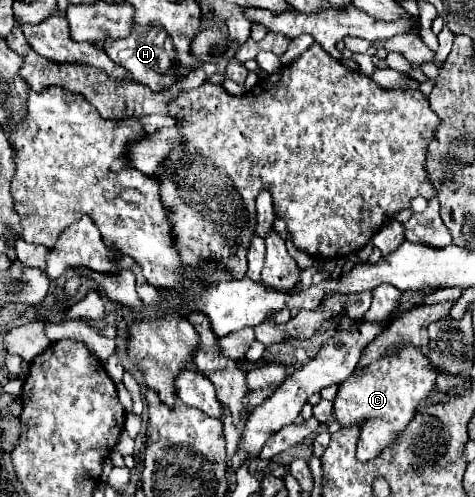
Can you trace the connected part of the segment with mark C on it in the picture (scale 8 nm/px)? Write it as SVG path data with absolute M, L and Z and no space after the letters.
M403 344L397 356L387 356L377 360L365 370L349 376L335 398L335 416L343 428L353 424L359 426L359 442L357 442L357 460L369 462L381 454L381 450L397 444L397 438L405 430L405 426L413 420L421 404L427 404L435 388L435 372L431 370L429 358L419 352L419 348L411 344Z

